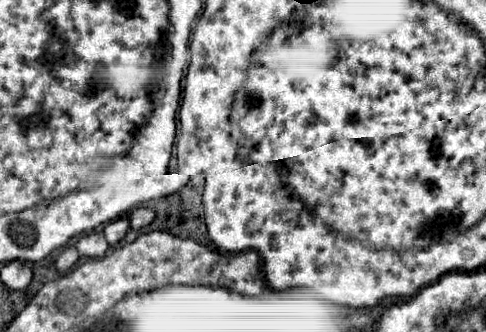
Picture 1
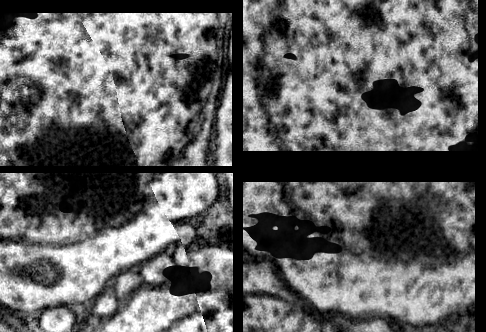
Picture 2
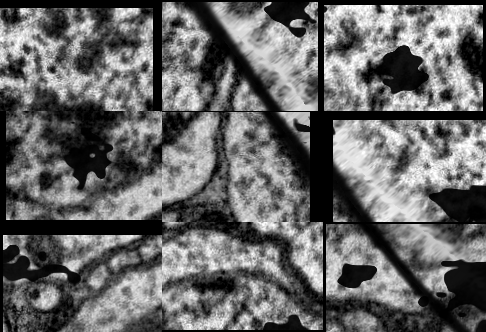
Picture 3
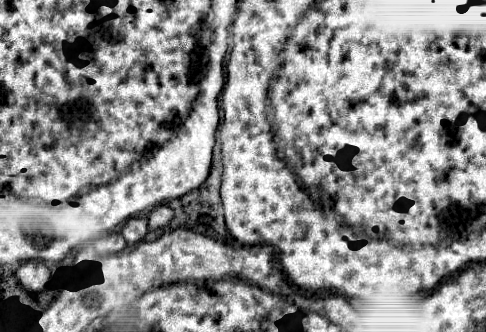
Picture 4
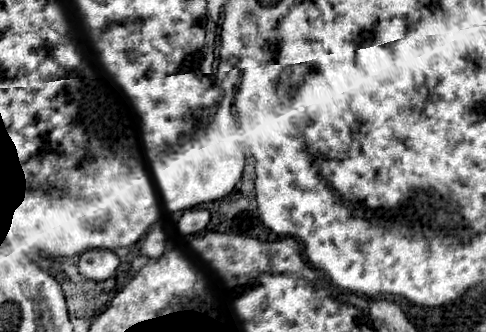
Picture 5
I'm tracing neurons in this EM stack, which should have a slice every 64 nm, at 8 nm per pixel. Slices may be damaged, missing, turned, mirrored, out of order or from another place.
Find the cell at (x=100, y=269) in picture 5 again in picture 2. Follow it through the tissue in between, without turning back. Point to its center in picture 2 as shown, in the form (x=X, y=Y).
(x=59, y=322)

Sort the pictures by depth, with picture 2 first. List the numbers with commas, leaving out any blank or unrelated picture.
2, 5, 3, 4, 1

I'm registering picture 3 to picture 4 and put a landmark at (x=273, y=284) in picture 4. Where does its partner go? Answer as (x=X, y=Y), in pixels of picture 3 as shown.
(x=286, y=282)

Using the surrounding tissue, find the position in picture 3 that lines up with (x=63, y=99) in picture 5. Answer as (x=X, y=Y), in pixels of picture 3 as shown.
(x=26, y=111)

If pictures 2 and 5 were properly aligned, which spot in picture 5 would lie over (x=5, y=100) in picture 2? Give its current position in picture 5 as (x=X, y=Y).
(x=28, y=43)

